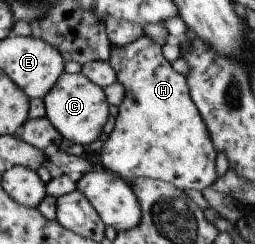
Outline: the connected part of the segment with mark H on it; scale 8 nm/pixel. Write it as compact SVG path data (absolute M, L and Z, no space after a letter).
M145 34L127 46L112 46L109 62L117 71L117 82L121 82L127 92L123 104L118 107L114 129L101 150L104 168L119 174L128 182L139 178L161 179L183 190L198 192L213 186L219 178L217 147L213 144L212 132L209 132L200 109L193 102L188 76L179 74L165 58L164 48L152 42Z

